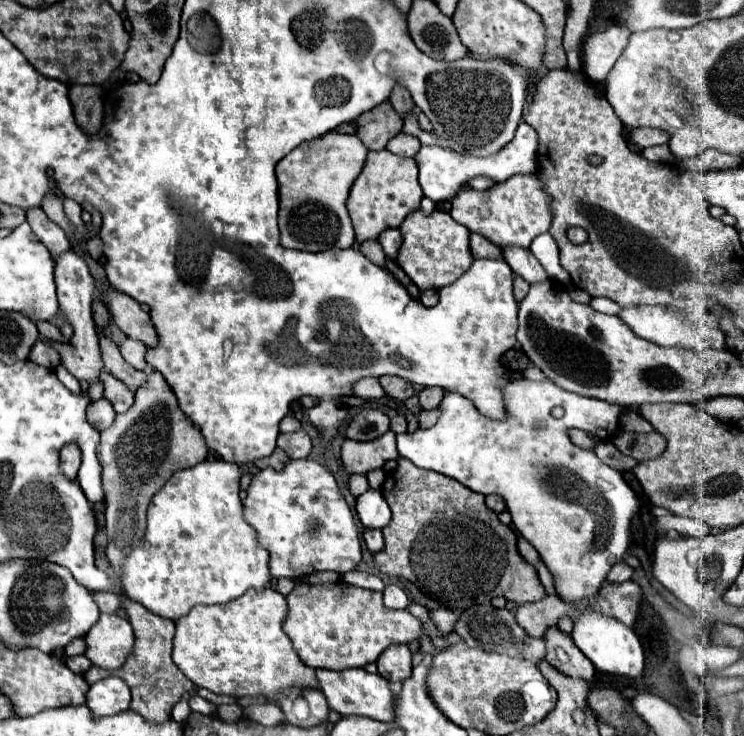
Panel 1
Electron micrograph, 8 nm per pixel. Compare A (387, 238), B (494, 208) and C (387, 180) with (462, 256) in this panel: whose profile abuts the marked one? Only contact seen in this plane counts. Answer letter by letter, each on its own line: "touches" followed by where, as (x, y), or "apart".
A: touches (400, 244)
B: touches (459, 223)
C: touches (406, 217)

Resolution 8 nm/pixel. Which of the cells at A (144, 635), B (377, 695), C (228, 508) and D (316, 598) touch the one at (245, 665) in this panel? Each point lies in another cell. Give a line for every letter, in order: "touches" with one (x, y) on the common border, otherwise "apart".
A: touches (174, 661)
B: touches (317, 678)
C: touches (223, 603)
D: touches (290, 638)

